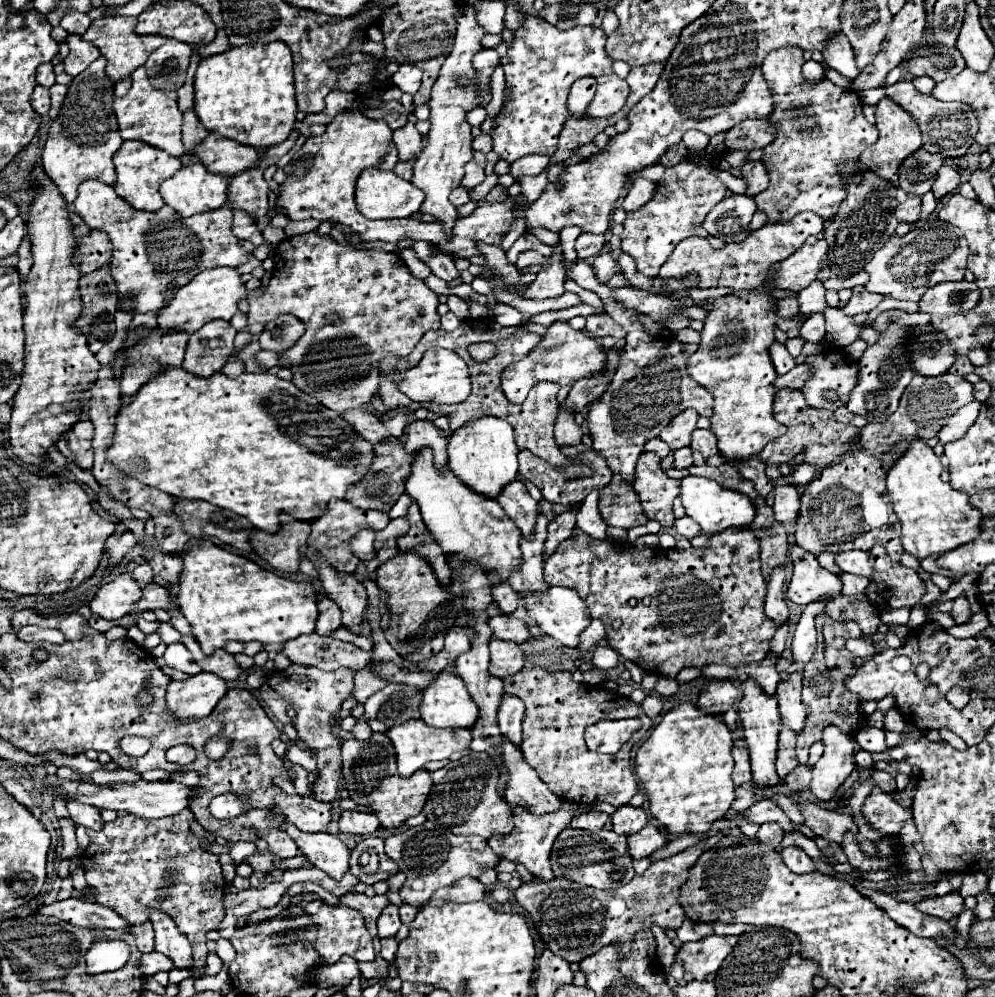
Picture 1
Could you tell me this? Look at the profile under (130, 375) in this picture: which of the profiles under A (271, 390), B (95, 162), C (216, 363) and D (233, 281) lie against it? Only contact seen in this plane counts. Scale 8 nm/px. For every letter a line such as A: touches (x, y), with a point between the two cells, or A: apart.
A: touches (150, 381)
B: apart
C: touches (185, 349)
D: touches (171, 331)

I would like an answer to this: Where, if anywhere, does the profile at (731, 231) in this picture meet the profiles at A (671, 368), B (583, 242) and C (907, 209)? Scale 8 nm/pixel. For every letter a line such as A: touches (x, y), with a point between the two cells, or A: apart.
A: apart
B: apart
C: apart

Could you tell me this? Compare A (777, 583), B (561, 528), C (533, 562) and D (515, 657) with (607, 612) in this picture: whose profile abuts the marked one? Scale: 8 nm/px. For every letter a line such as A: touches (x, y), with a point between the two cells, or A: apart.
A: touches (763, 608)
B: touches (557, 549)
C: touches (543, 575)
D: apart

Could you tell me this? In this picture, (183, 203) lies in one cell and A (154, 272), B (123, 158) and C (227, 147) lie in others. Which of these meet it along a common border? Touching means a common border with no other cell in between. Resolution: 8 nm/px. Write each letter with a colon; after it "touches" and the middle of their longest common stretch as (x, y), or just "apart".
A: touches (192, 214)
B: touches (163, 181)
C: touches (213, 172)

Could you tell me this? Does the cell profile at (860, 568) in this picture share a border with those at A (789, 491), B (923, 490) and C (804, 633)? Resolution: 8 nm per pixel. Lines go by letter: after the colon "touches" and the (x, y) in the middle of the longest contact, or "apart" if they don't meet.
A: apart
B: apart
C: apart

